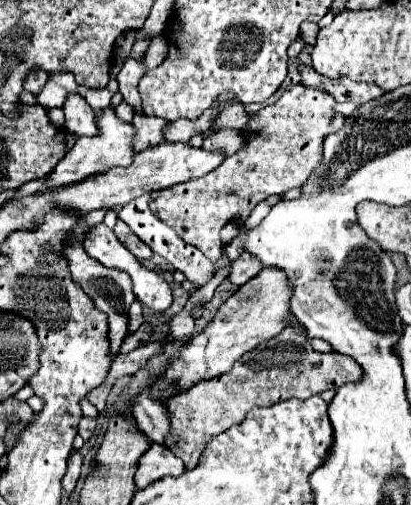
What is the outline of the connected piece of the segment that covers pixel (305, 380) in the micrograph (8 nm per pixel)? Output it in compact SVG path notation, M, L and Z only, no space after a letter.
M287 328L283 334L293 334L281 336L281 342L287 342L285 348L277 348L277 338L273 338L271 342L257 346L249 354L243 354L235 362L235 368L231 368L223 376L197 382L191 390L181 392L167 402L167 408L171 410L171 438L167 438L165 446L185 462L187 470L197 464L201 452L215 436L243 422L245 414L251 408L273 406L279 400L287 398L305 400L329 388L337 390L347 382L359 382L359 378L363 376L363 368L353 358L337 352L323 354L311 350L307 338L299 338L299 328Z

